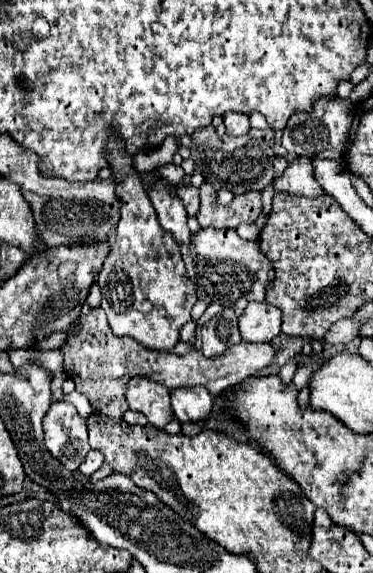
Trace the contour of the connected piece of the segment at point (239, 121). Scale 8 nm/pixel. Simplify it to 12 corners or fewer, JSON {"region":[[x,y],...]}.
{"region":[[226,113],[226,133],[232,137],[250,131],[248,115]]}

